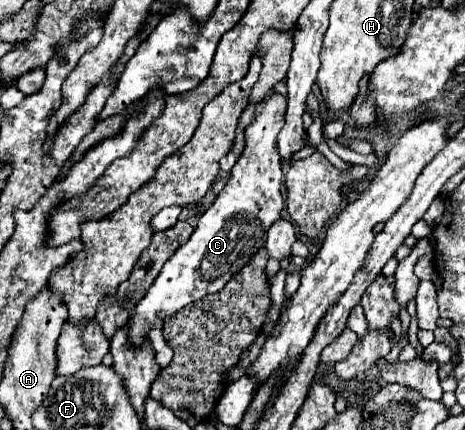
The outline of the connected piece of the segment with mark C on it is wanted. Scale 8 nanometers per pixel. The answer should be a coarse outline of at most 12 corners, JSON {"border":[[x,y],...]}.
{"border":[[273,90],[245,128],[227,186],[129,318],[131,348],[157,320],[219,292],[281,218]]}

